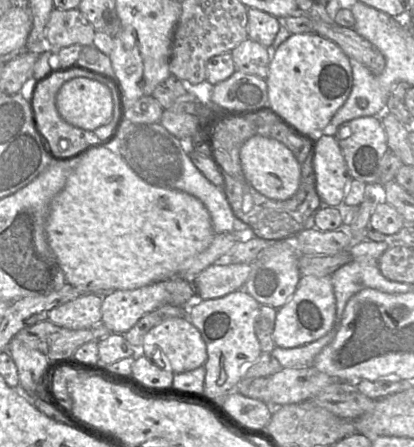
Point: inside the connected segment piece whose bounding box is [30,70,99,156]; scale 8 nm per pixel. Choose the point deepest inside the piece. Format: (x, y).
(62, 139)

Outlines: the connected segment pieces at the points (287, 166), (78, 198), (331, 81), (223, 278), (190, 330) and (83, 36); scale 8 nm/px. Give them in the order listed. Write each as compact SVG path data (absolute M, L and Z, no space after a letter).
M254 135L242 144L239 157L245 179L263 196L283 201L297 192L301 178L301 165L293 153L281 142Z
M105 147L92 150L72 164L64 188L50 203L45 232L66 283L84 293L101 295L176 277L182 272L182 264L203 252L215 235L210 214L199 199L179 190L146 183L114 148Z
M316 33L292 34L278 48L271 50L266 84L270 107L301 131L318 135L327 128L350 95L352 67L348 56L333 41Z
M253 263L213 264L192 278L198 300L223 297L243 288Z
M188 317L170 318L164 320L151 328L143 338L139 349L140 354L144 354L152 360L156 352L161 352L169 361L171 370L174 373L182 373L194 370L203 366L207 360L206 344Z
M54 8L45 32L45 47L59 50L71 45L91 46L96 31L78 10Z

